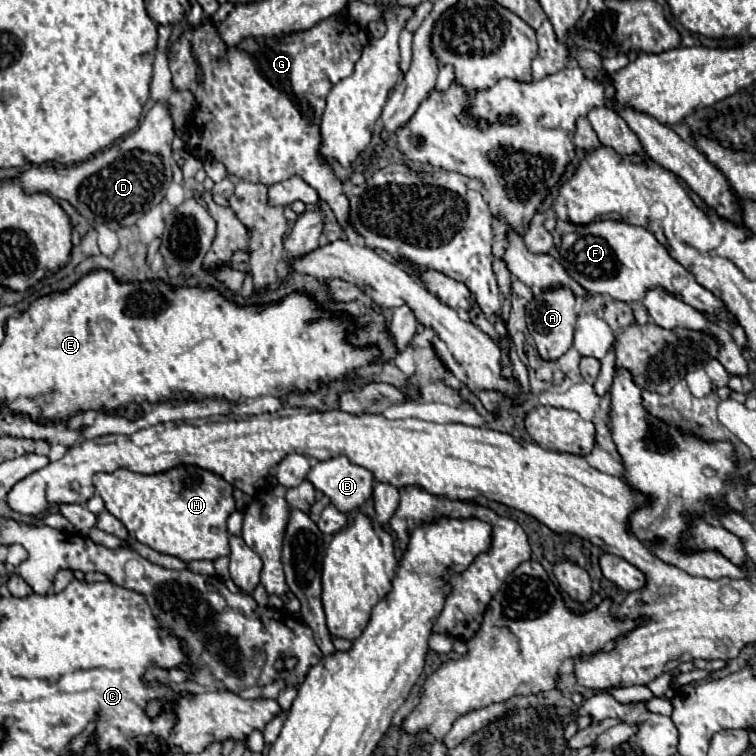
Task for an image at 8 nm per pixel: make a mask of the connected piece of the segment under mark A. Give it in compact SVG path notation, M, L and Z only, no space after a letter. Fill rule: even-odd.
M554 287L550 291L544 291L538 301L530 301L526 305L528 331L534 337L538 353L540 353L542 359L548 359L548 361L558 359L558 357L562 357L570 349L572 339L574 339L576 319L578 319L576 311L574 311L574 305L576 305L576 297L566 287Z

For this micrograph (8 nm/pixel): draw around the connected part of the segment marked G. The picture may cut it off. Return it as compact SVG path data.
M336 15L316 23L306 31L286 33L276 39L244 37L236 47L228 47L218 37L218 25L214 21L200 23L198 27L188 27L168 49L174 89L190 91L196 101L192 119L186 125L186 151L200 159L212 157L216 161L222 161L230 175L242 181L262 183L266 187L298 175L318 191L322 201L330 205L342 229L354 229L350 225L350 201L342 191L342 181L336 177L326 157L318 153L318 145L322 145L322 137L318 137L318 133L330 89L354 73L354 65L360 59L366 43L368 35L364 29L342 21Z

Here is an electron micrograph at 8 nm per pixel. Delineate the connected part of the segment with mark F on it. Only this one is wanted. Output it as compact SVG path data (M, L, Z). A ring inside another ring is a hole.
M598 221L590 225L578 225L574 233L562 237L560 245L560 263L566 273L580 283L588 293L598 293L612 297L614 301L640 301L644 291L654 287L664 287L668 293L678 295L684 303L692 305L698 311L708 311L718 315L730 325L724 305L708 289L698 285L694 275L684 269L676 259L670 257L668 249L658 243L654 233L638 225L618 223L618 221ZM684 277L682 287L674 287L674 279Z

